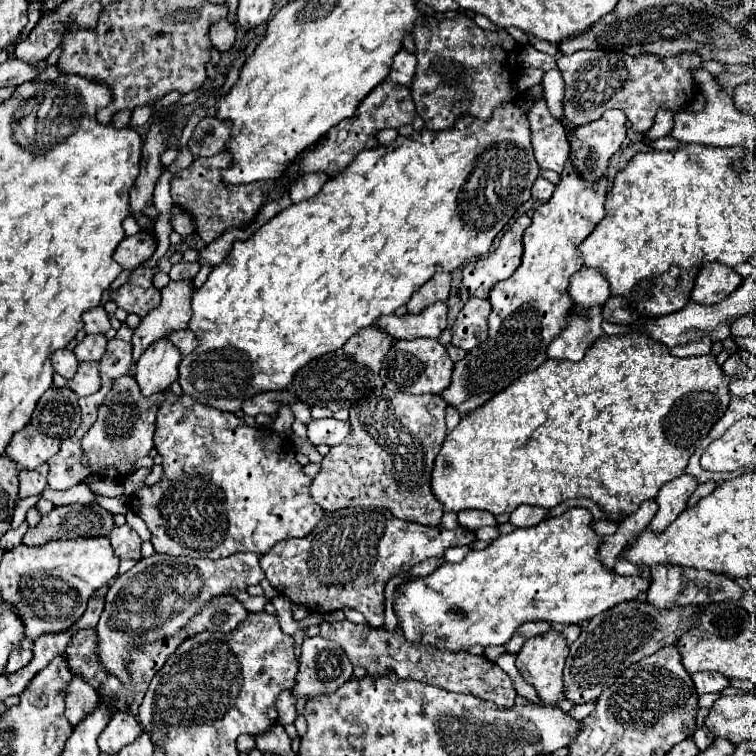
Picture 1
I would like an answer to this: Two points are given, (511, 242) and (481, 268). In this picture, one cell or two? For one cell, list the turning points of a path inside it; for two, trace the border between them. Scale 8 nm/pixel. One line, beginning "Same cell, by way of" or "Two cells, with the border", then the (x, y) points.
Same cell, by way of (498, 257)

